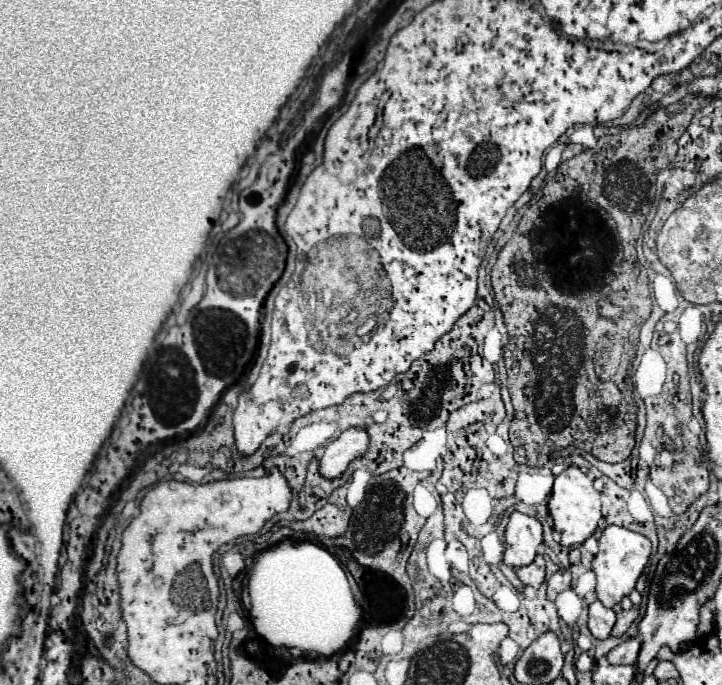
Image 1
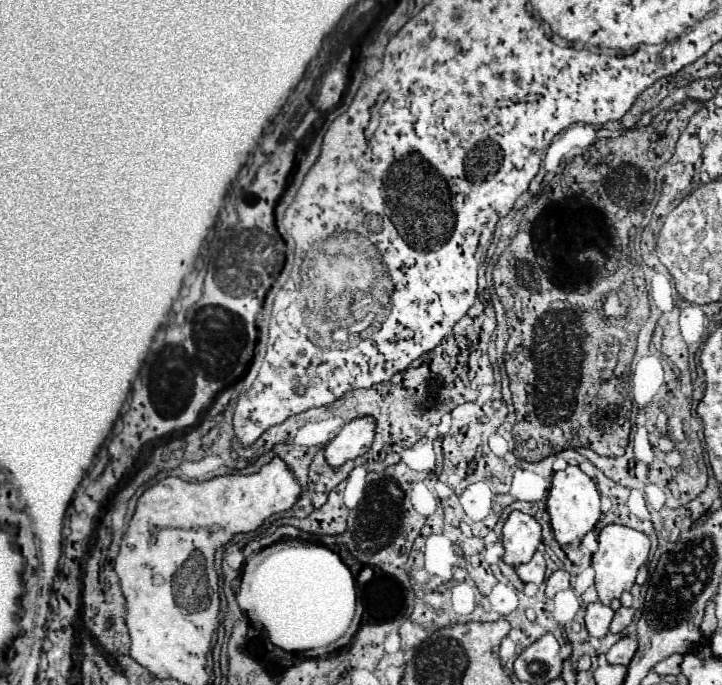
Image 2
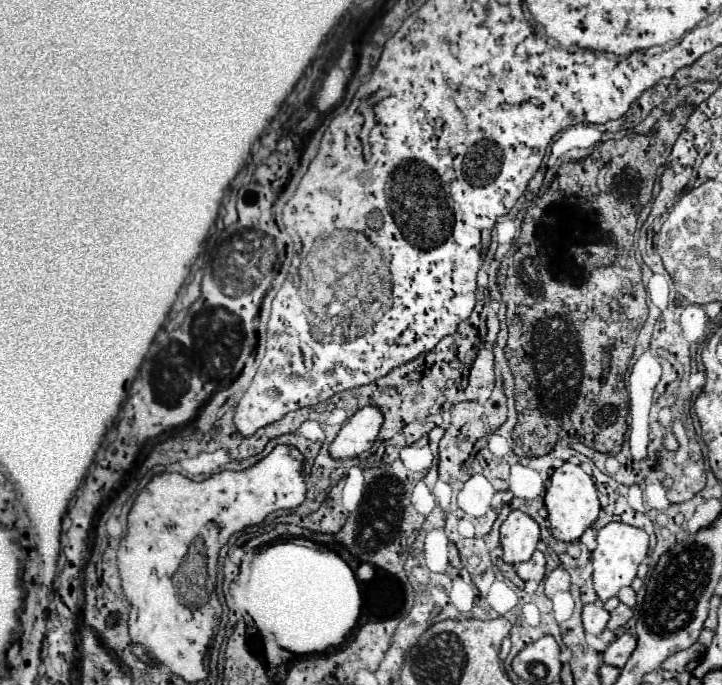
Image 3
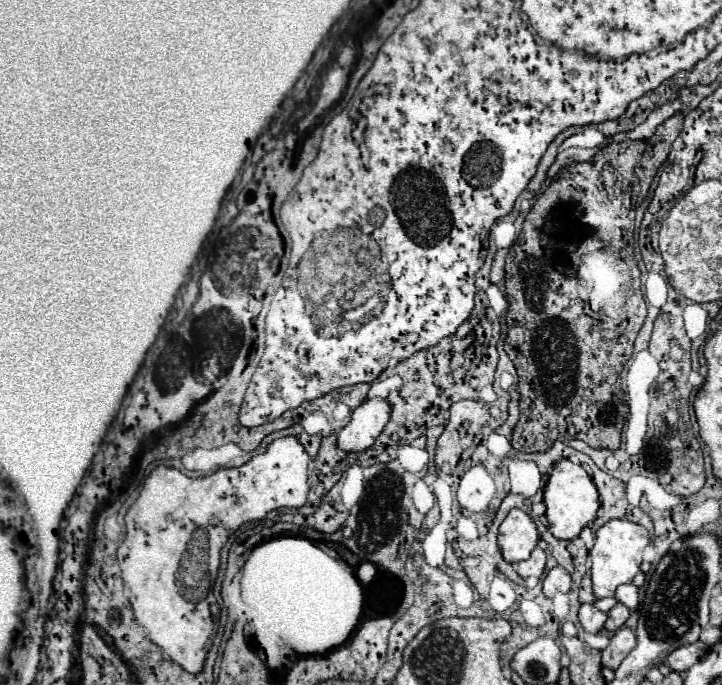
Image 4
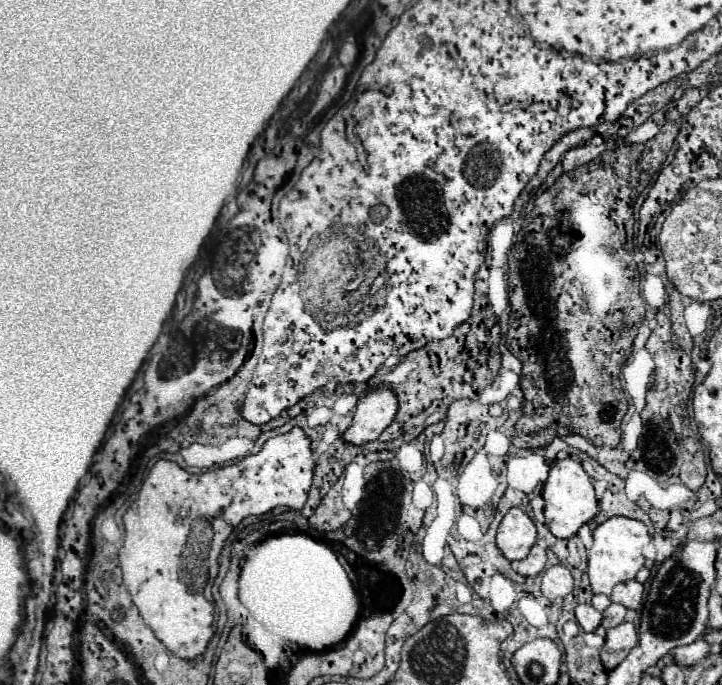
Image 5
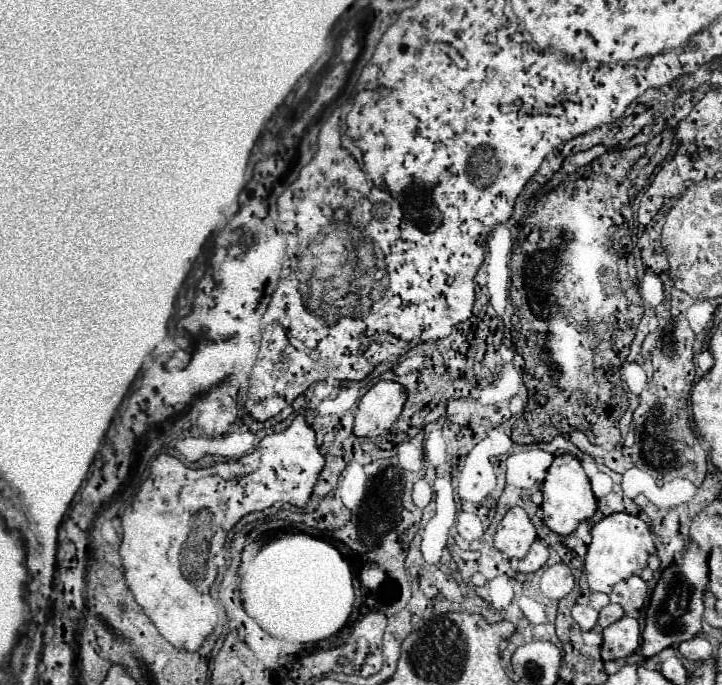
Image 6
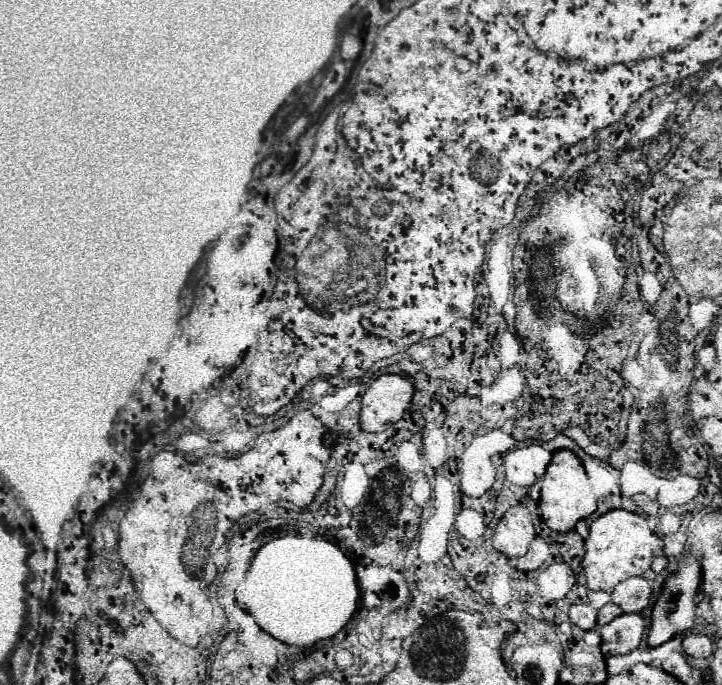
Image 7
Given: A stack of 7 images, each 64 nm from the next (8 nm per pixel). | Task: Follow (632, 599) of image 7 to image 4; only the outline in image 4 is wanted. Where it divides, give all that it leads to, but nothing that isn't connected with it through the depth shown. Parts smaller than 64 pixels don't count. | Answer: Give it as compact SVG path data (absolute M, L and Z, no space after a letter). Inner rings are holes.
M622 584L622 586L616 590L614 598L616 598L620 604L628 606L630 610L636 610L640 604L639 588L638 586L634 586L634 584Z

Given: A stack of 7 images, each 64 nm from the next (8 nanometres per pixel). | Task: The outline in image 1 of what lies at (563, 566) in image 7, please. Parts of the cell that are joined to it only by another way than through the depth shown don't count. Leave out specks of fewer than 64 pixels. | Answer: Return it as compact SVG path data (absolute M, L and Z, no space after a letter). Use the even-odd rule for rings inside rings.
M558 570L550 580L548 580L548 600L556 600L556 596L562 590L570 588L570 572L568 570Z

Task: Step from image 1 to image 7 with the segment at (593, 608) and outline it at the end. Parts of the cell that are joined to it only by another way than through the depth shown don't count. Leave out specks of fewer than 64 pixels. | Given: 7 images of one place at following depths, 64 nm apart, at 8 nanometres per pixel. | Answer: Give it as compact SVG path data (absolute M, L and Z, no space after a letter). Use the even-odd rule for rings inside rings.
M572 604L570 620L582 630L590 630L596 626L596 612L588 604Z

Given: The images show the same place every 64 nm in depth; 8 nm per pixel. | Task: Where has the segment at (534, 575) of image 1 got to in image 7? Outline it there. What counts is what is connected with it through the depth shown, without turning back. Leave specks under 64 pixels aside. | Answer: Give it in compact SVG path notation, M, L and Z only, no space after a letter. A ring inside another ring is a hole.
M536 536L528 548L528 552L524 556L518 558L518 570L530 572L530 570L538 570L546 560L550 558L550 548L548 542L542 536Z

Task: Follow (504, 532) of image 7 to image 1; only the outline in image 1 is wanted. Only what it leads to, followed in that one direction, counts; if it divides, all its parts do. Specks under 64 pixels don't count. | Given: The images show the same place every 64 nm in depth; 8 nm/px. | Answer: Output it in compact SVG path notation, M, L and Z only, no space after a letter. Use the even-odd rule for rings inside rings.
M512 512L504 540L504 564L512 568L528 566L536 556L536 548L542 544L542 524L532 516Z

